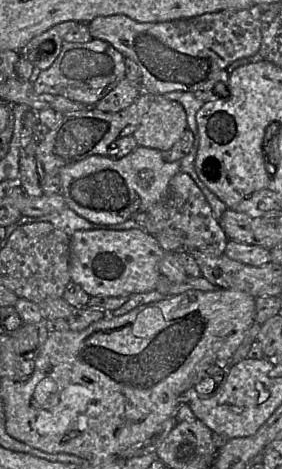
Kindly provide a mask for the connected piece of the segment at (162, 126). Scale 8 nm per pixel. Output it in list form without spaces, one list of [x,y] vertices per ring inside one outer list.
[[[162,95],[154,96],[133,137],[139,146],[164,152],[180,139],[186,129],[183,106]]]

